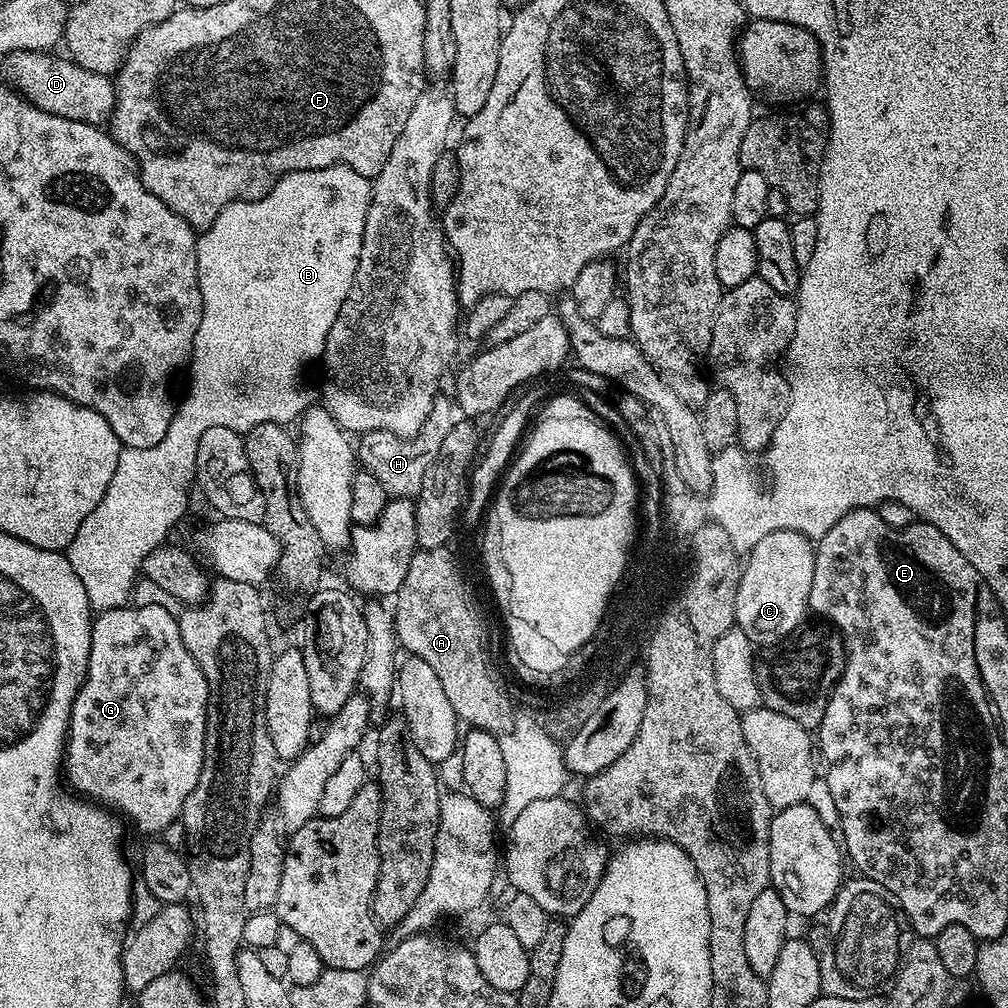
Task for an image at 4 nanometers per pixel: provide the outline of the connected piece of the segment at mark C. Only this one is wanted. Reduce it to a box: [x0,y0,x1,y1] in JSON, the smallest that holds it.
[735,530,816,645]

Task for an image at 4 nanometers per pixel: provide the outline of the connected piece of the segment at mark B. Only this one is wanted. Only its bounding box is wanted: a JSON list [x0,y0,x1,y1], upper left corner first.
[66,164,372,616]

